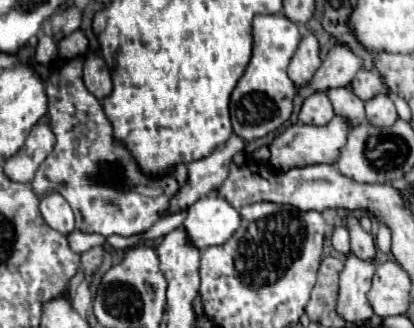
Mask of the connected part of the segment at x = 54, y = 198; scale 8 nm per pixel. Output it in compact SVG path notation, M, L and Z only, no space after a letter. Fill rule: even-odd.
M48 192L40 198L40 214L48 226L52 226L62 234L74 230L72 208L58 192Z

